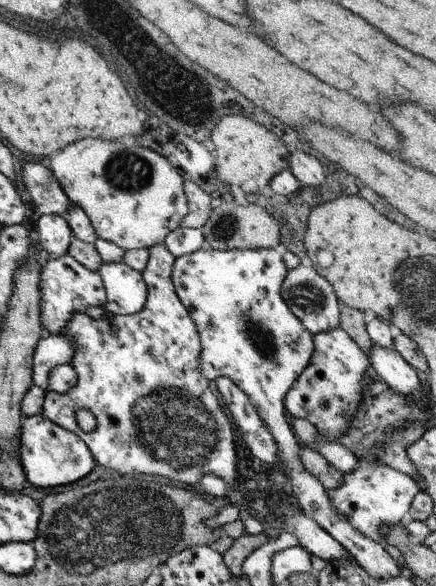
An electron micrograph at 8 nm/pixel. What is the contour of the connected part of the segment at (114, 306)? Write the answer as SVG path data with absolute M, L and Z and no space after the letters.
M122 260L118 263L102 262L98 268L103 283L106 315L136 313L145 302L146 284L140 272L129 268Z

